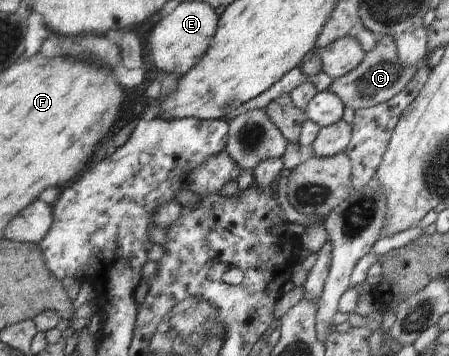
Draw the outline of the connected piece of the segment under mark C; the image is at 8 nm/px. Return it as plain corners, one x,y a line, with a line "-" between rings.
379,35
377,46
365,54
362,63
344,77
336,78
326,90
336,94
345,108
366,109
396,97
414,77
418,67
404,67
397,56
395,39
391,35

